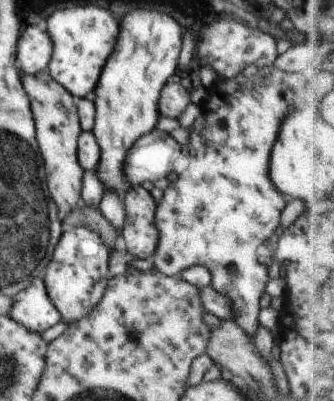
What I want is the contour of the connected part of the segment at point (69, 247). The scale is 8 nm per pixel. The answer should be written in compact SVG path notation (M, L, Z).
M65 227L43 277L48 297L60 312L62 321L70 325L88 315L100 303L110 278L108 259L108 247L90 227Z

